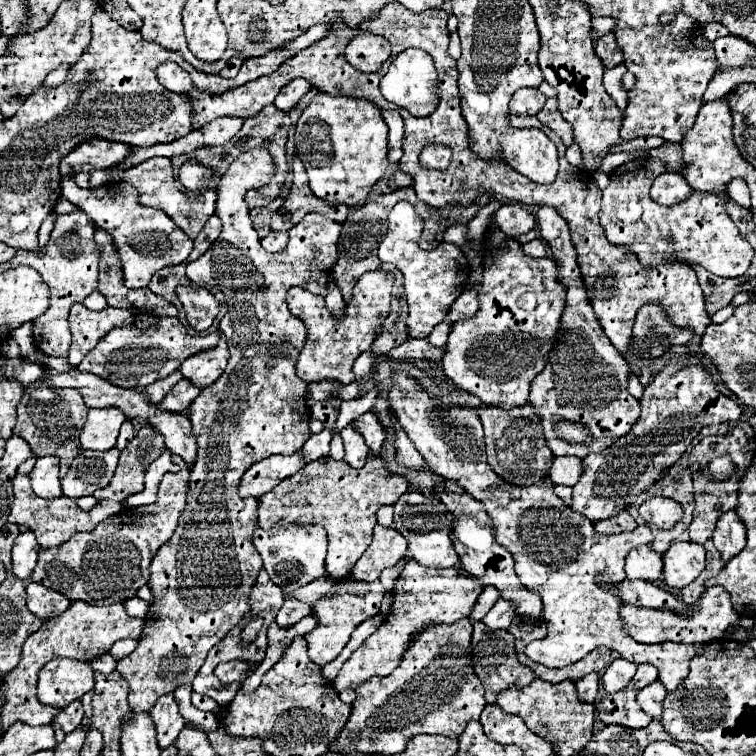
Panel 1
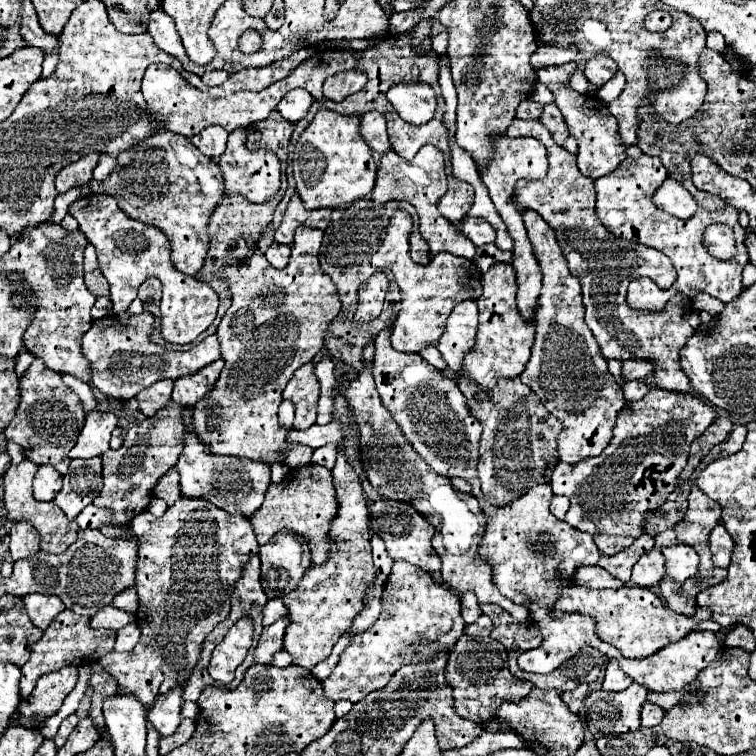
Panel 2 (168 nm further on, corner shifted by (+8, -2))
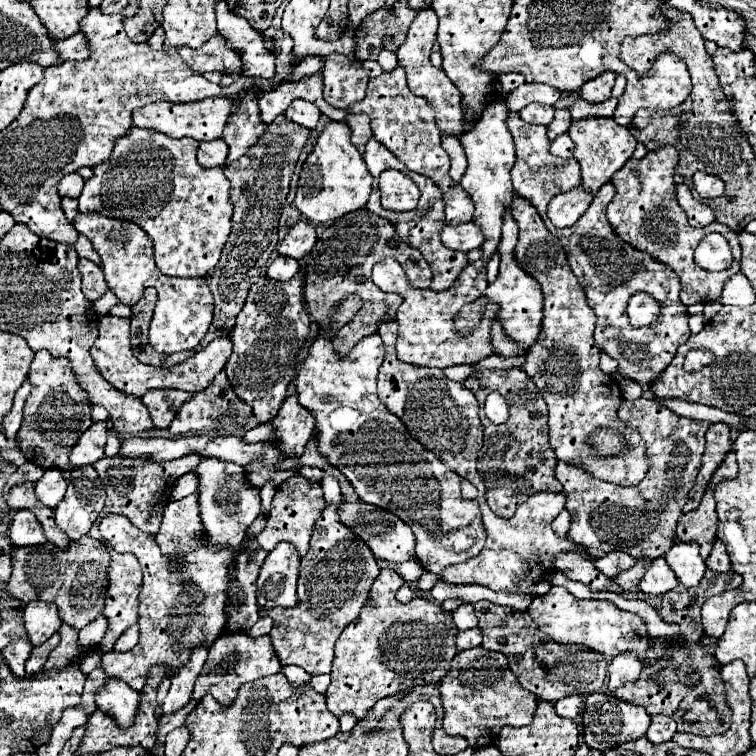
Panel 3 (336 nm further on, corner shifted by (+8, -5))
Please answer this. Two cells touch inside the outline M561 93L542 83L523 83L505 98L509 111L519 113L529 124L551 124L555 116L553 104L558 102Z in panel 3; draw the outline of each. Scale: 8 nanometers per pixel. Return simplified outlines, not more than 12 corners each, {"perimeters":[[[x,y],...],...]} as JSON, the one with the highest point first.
{"perimeters":[[[523,83],[505,98],[519,113],[531,103],[553,106],[561,93],[542,83]],[[531,103],[519,115],[524,122],[548,127],[555,108]]]}

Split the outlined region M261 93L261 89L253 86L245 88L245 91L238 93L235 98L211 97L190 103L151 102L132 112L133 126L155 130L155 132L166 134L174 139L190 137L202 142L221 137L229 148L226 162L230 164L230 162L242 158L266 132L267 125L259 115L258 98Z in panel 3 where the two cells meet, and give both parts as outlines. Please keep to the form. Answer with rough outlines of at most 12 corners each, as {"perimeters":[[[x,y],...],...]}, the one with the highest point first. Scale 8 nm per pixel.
{"perimeters":[[[261,89],[234,98],[221,137],[228,164],[242,158],[266,132]],[[233,97],[156,101],[134,110],[137,128],[199,142],[222,137]]]}

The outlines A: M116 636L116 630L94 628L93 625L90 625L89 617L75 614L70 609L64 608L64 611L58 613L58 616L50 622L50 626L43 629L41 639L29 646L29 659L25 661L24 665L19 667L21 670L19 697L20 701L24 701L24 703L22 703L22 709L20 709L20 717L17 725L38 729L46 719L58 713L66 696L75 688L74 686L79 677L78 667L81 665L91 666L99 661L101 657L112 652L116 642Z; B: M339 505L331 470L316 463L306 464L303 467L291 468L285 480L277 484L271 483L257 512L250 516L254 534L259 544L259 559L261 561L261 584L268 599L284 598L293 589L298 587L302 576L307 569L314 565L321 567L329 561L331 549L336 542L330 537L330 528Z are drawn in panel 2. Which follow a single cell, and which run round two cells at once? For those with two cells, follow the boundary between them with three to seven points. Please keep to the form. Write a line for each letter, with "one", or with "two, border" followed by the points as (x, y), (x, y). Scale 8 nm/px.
A: two, border (77, 667), (70, 664), (44, 673), (37, 680), (30, 694), (23, 700)
B: two, border (259, 545), (266, 542), (280, 529), (293, 531), (307, 538), (309, 555), (313, 563)

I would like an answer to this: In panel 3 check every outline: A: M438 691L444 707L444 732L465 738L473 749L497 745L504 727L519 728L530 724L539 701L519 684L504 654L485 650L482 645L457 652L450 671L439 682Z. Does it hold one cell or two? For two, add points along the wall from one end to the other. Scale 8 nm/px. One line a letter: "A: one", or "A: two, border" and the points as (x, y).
A: one

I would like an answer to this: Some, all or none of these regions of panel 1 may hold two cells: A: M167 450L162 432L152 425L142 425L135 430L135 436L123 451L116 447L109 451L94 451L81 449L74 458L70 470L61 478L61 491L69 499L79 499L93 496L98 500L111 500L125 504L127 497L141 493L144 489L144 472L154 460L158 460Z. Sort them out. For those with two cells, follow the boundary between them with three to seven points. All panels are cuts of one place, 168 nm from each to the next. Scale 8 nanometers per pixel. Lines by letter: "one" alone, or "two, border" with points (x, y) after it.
A: two, border (121, 451), (110, 480), (93, 495)

